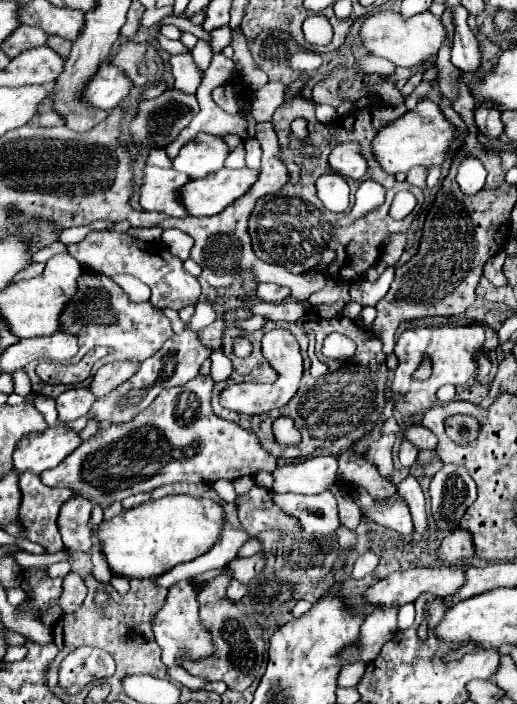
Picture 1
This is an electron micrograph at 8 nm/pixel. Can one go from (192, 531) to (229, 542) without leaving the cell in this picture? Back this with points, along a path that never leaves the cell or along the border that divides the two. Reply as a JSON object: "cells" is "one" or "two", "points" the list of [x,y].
{"cells":"two","points":[[159,575],[166,573],[166,571],[180,563],[193,561],[196,557],[208,553],[220,541],[222,529],[227,522]]}

